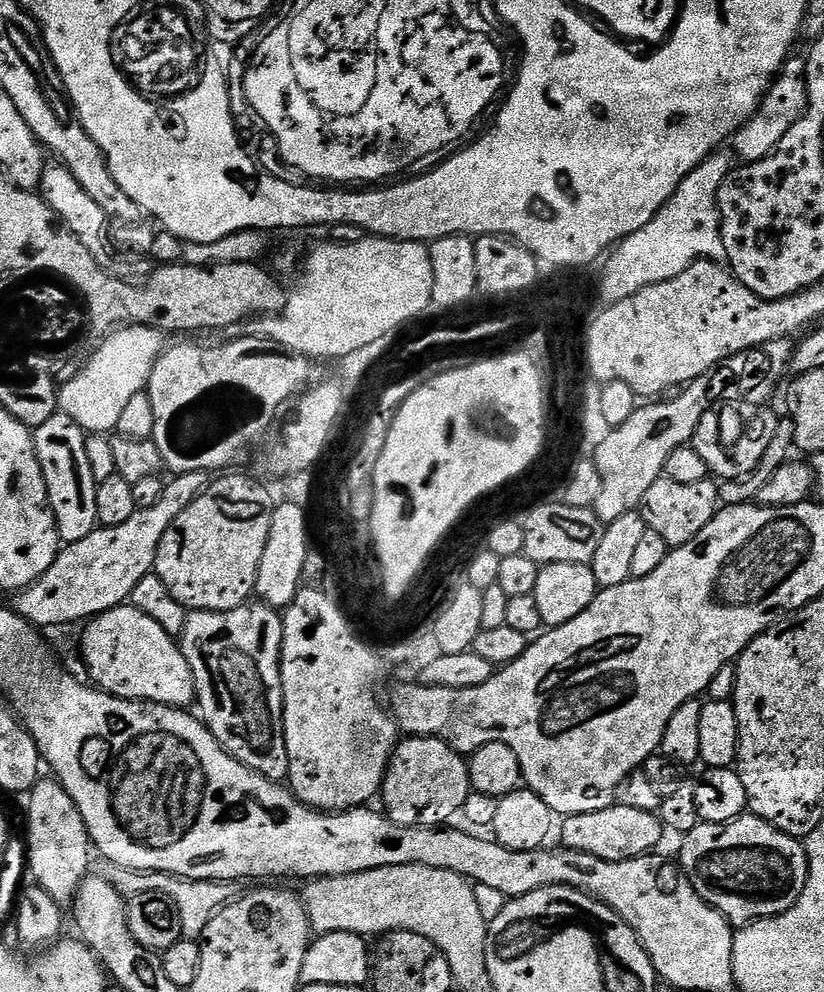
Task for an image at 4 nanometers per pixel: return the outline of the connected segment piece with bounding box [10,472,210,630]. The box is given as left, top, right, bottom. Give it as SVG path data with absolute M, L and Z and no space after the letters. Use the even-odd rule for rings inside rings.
M182 472L171 477L172 481L164 484L164 492L160 495L160 500L154 502L154 506L137 508L122 526L113 528L97 527L95 532L91 532L82 542L74 542L61 547L56 554L56 561L42 574L42 578L35 580L30 586L20 589L11 597L10 607L12 611L18 613L23 620L27 620L33 628L45 630L44 628L60 628L63 624L76 624L87 622L94 616L100 616L106 610L117 608L131 597L134 586L142 582L142 578L153 571L158 546L166 534L169 526L176 521L176 516L194 502L201 492L208 487L210 476L207 472Z

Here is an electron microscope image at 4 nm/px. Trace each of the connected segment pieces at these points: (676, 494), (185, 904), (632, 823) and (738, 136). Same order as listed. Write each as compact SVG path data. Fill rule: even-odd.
M661 478L646 490L644 501L640 503L639 513L645 525L655 530L661 538L666 538L669 549L680 548L702 530L716 516L720 501L720 489L715 479L702 482L674 482Z
M115 866L109 867L106 875L125 898L147 892L157 892L166 896L178 910L180 930L185 940L199 941L208 923L216 917L216 913L238 896L237 885L227 880L186 880L179 876L167 876L164 872L132 872L128 868Z
M613 803L606 810L594 810L590 814L574 814L563 817L564 840L563 847L578 850L586 854L594 854L594 858L602 858L610 862L629 860L639 856L649 855L660 844L660 839L666 836L666 829L660 823L660 817L655 812L646 810L630 810L630 806Z
M801 57L786 60L782 71L760 101L755 114L732 137L733 153L743 163L760 161L769 156L777 148L778 142L786 136L786 131L801 117L808 105L804 72L805 62Z

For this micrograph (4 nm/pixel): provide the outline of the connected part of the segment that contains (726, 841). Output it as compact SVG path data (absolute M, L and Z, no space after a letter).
M745 814L729 824L702 822L690 830L683 840L684 845L681 846L678 857L680 867L688 875L697 894L714 910L721 912L733 926L751 924L753 920L767 920L770 916L790 910L806 886L808 855L804 852L803 843L757 816Z

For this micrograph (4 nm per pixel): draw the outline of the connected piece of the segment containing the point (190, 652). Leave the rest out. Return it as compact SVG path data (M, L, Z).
M249 602L238 606L236 609L225 612L200 612L189 611L184 629L180 631L178 643L186 662L192 671L192 681L196 687L195 707L200 707L198 711L199 719L214 734L214 738L232 755L233 760L242 762L250 770L262 774L267 780L284 782L288 779L288 755L286 754L286 742L284 741L284 695L282 694L282 678L280 677L280 647L284 637L284 617L275 608L263 602Z

